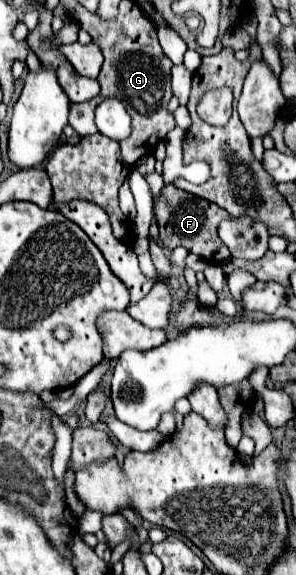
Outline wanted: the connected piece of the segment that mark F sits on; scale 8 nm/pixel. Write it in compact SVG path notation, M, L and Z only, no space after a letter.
M166 185L154 205L154 215L160 225L160 241L170 251L176 249L178 245L182 245L190 253L196 253L204 261L214 263L214 265L218 265L220 261L226 261L230 257L228 247L218 237L218 223L222 219L232 219L232 217L228 213L224 213L224 209L220 209L218 205L214 205L206 199L194 197L186 191L180 191L174 185Z

